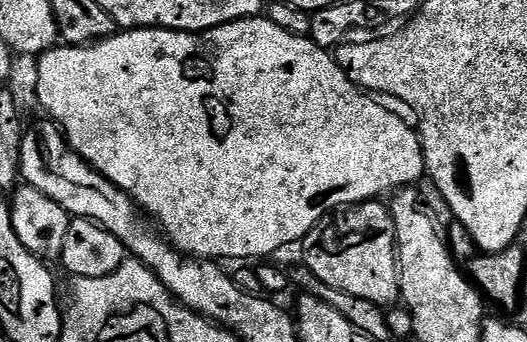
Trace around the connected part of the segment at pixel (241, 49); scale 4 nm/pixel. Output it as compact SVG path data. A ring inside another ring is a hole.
M267 17L231 21L210 31L166 31L164 27L125 29L95 43L52 47L36 63L37 99L49 114L46 116L61 128L65 142L100 175L106 175L115 186L126 191L146 216L154 215L172 246L198 259L264 260L264 255L273 255L288 243L300 244L312 227L330 213L414 186L426 174L421 137L413 123L409 124L383 104L376 103L372 94L366 93L345 74L344 67L326 48L314 43L312 38L279 29L279 25Z

